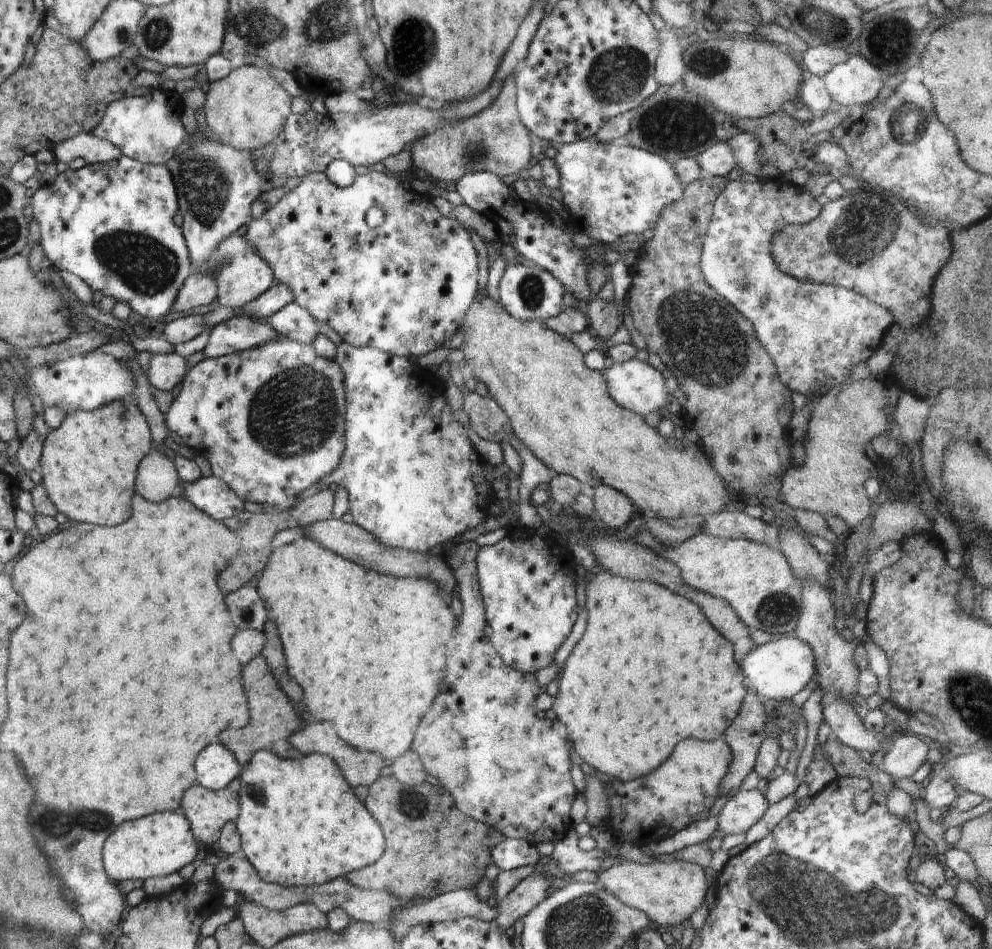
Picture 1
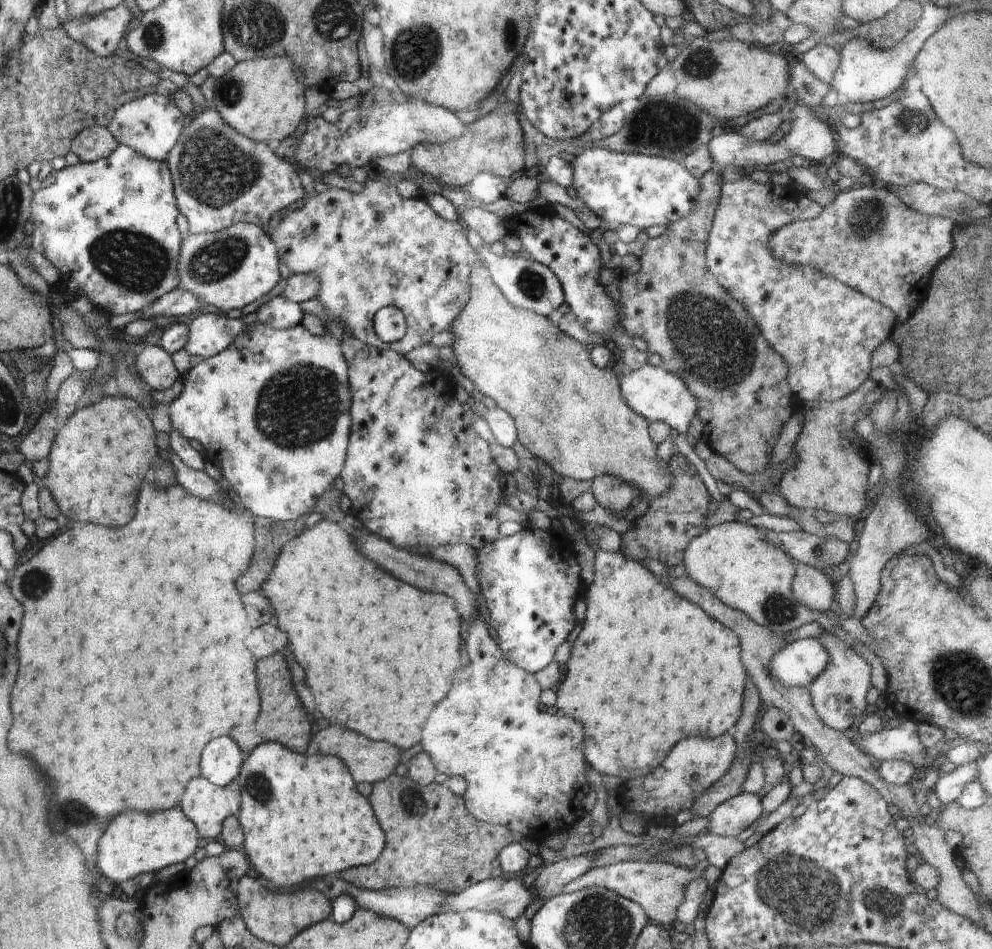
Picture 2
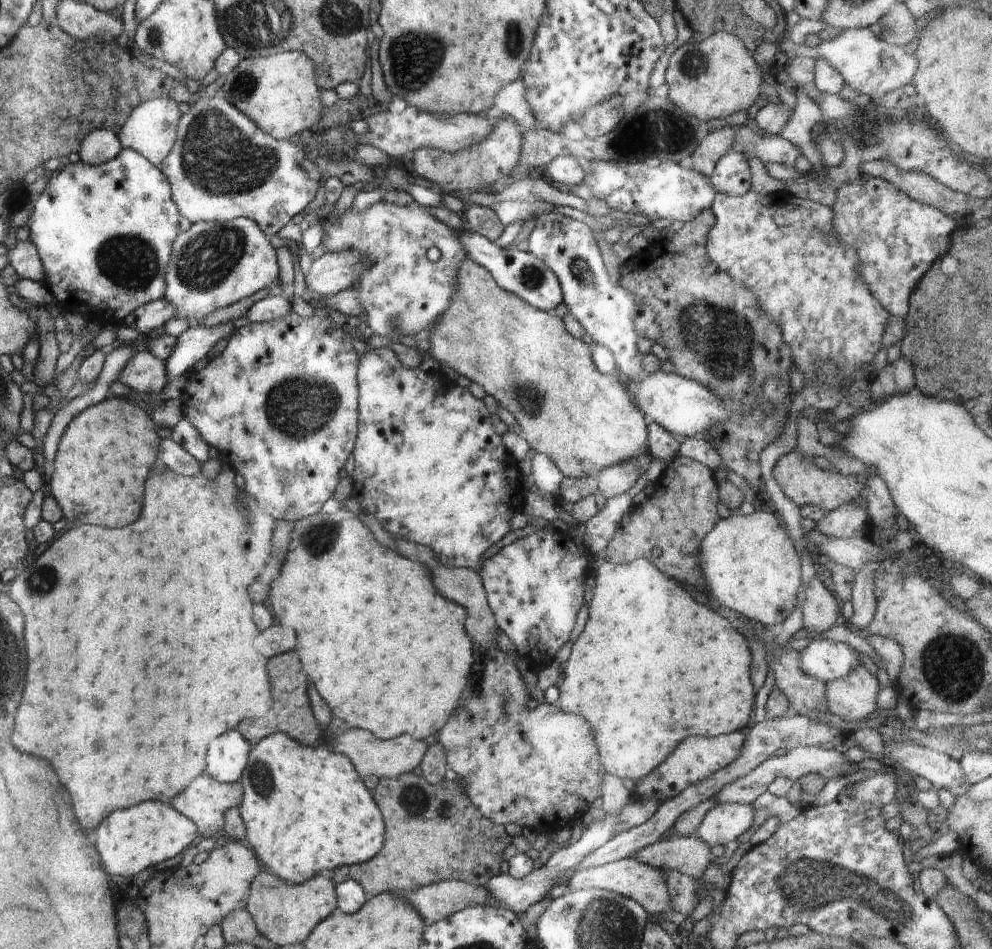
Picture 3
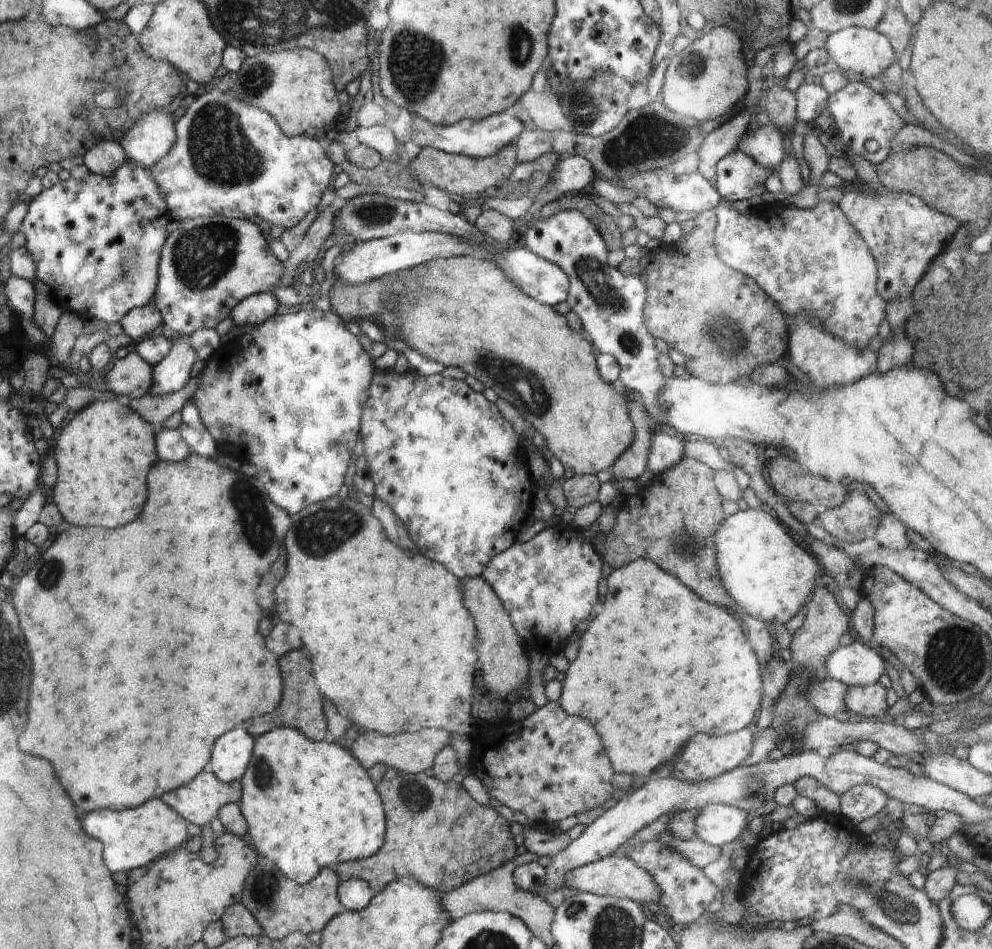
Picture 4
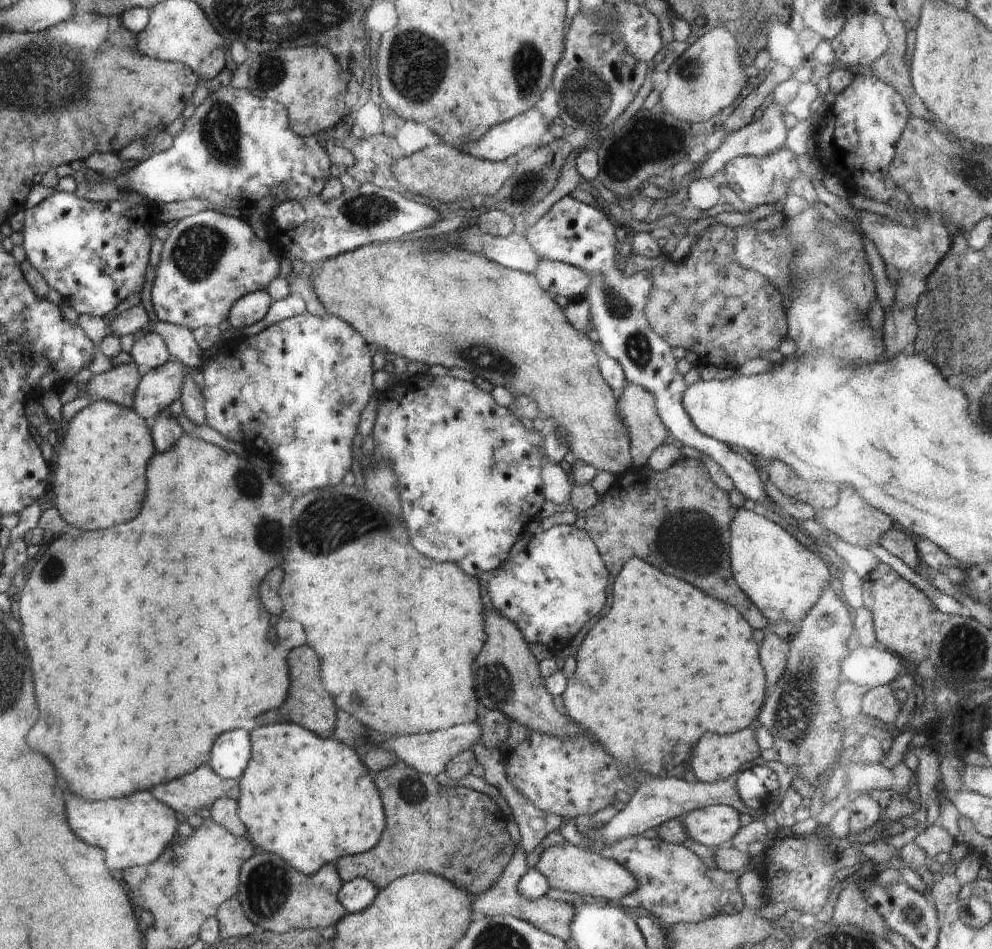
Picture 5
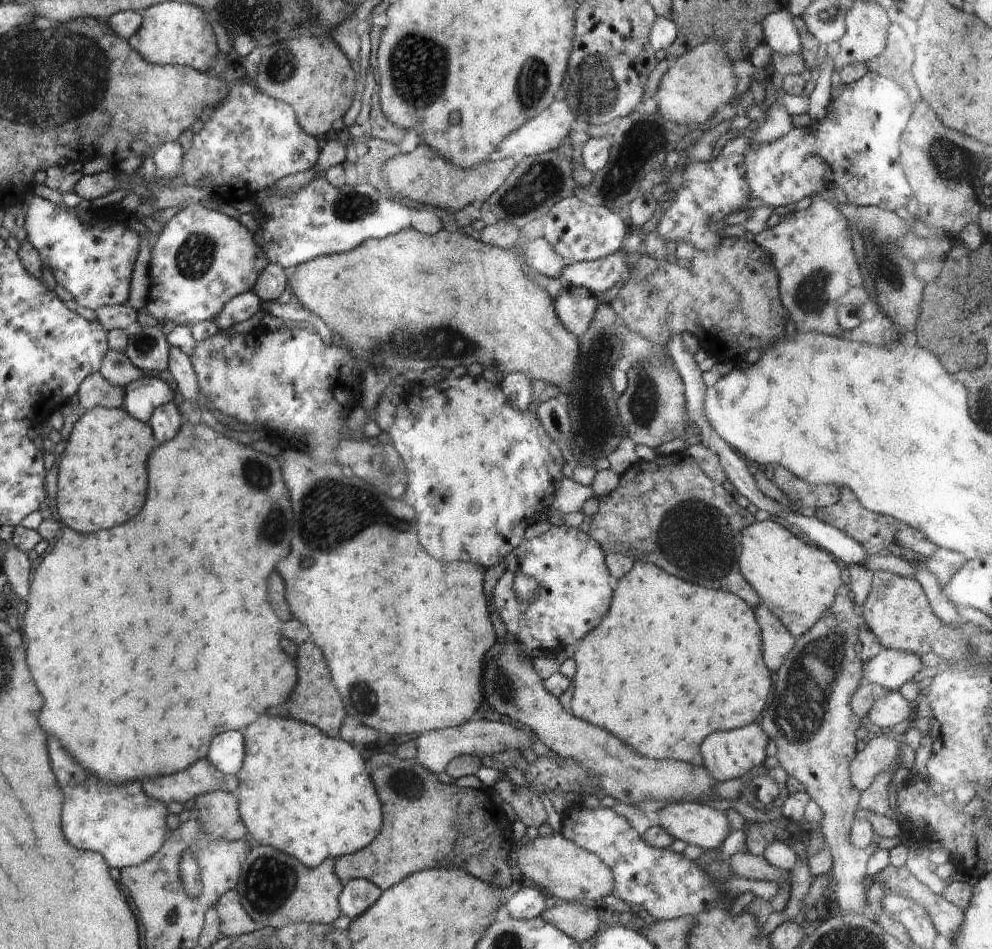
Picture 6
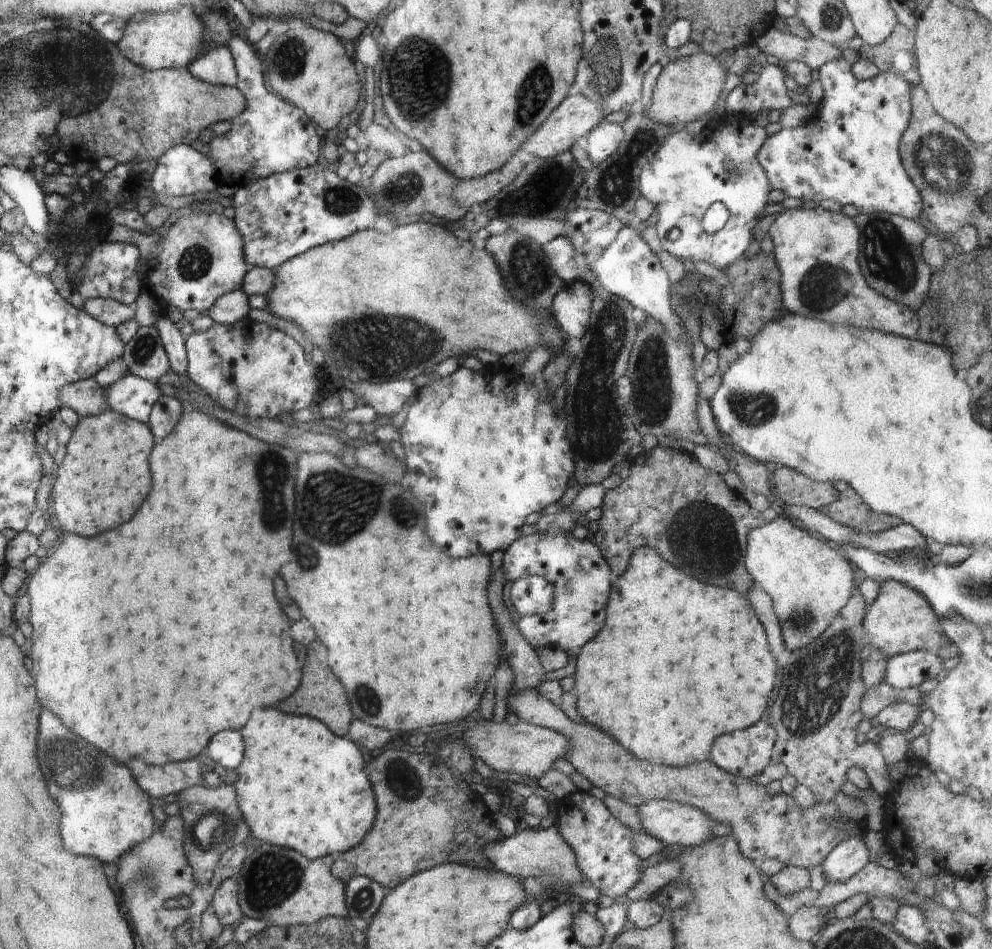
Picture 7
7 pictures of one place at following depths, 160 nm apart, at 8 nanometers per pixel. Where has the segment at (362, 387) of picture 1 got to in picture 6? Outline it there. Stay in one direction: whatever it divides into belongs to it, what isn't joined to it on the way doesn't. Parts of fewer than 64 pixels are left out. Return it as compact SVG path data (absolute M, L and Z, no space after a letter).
M467 374L460 376L460 378L445 378L433 386L425 386L421 381L412 382L405 387L404 394L402 394L394 414L392 426L388 428L385 438L390 440L406 468L407 486L402 500L408 506L412 506L412 510L415 510L418 542L434 558L438 558L442 562L454 562L454 560L472 562L487 570L504 561L506 556L525 540L526 529L538 523L542 514L549 513L554 496L556 496L556 490L560 488L560 482L562 482L562 468L566 464L564 456L562 456L558 444L554 444L547 436L542 424L537 419L536 413L516 410L516 408L510 406L509 402L506 402L500 383L492 383L482 376L474 377Z

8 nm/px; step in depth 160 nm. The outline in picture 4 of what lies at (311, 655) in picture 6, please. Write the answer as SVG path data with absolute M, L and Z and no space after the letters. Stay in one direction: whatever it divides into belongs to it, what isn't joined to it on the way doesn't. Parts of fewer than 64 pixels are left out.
M300 648L296 652L288 652L278 660L280 674L283 680L283 693L281 701L276 710L266 713L261 718L254 718L246 722L246 730L253 737L260 737L261 734L278 727L292 727L299 730L306 738L313 741L322 741L328 738L327 718L323 710L325 698L315 683L315 676L312 676L312 662L306 648Z

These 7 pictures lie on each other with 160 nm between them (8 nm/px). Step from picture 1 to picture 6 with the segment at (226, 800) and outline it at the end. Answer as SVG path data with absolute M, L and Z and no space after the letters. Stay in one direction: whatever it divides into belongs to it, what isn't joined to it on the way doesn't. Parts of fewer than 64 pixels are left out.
M207 758L172 776L144 778L142 786L146 786L146 794L150 794L150 798L156 798L168 805L172 802L184 804L192 799L197 800L202 794L210 794L216 790L238 793L238 781L237 776L218 772Z

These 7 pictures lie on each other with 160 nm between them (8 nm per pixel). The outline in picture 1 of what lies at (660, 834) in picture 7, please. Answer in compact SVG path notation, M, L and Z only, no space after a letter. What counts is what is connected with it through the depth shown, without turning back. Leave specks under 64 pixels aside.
M740 788L717 816L717 829L722 834L743 836L744 833L764 816L770 805L766 797L758 791Z

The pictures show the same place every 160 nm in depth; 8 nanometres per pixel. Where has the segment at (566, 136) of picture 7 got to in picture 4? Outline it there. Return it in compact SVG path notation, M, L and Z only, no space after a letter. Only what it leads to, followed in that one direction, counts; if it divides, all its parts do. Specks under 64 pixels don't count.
M502 111L502 114L498 114L498 116L490 116L482 122L462 120L452 126L438 126L423 118L413 116L411 138L408 140L416 141L422 148L434 147L455 155L486 158L494 156L499 150L514 144L524 129L525 126L520 120L514 114L508 114L506 111Z

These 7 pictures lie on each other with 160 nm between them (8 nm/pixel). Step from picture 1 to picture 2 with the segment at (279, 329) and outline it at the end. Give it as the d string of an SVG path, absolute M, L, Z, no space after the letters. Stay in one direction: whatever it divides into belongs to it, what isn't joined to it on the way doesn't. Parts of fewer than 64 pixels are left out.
M278 295L264 303L256 313L259 323L285 329L300 324L304 312L297 302Z

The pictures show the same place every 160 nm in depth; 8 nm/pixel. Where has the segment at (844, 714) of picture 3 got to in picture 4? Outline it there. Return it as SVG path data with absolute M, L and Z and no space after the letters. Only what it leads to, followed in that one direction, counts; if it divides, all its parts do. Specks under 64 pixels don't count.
M879 681L865 687L849 687L848 692L846 704L851 713L879 719L888 714L887 689Z

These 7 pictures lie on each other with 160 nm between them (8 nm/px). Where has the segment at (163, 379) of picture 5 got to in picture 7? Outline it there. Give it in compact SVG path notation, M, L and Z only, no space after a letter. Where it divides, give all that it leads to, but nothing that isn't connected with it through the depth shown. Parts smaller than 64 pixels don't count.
M131 373L106 387L109 409L128 416L137 422L148 423L153 406L162 398L158 383L137 378Z

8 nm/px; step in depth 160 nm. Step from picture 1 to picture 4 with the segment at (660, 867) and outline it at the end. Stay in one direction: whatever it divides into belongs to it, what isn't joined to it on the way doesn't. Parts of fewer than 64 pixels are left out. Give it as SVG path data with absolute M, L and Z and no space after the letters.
M612 854L609 857L585 864L569 870L565 874L565 886L585 893L595 895L606 895L607 897L618 897L632 899L634 902L659 902L661 890L654 879L642 867L639 867L628 857L619 857Z

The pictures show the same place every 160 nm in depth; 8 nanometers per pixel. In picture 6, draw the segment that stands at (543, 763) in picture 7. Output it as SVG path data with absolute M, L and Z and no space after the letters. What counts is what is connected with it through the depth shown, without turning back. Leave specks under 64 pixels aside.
M476 717L475 719L463 723L461 726L449 727L437 731L427 731L415 737L416 749L418 750L417 762L424 766L427 771L434 775L446 771L449 763L458 756L471 755L476 757L490 756L512 750L521 750L522 754L532 756L532 741L530 733L514 728L512 724L504 722L489 722L488 720Z

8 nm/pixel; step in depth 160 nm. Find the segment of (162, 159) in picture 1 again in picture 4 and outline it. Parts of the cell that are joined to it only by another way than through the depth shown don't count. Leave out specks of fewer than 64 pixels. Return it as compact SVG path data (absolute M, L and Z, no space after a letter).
M156 109L136 120L120 144L128 159L143 167L152 167L169 153L176 138L177 132L174 132L170 116L164 109Z

